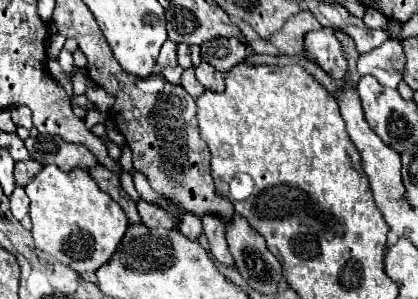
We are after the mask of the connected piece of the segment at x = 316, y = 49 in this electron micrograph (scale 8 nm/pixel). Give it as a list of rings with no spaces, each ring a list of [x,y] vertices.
[[[309,31],[305,35],[305,51],[309,53],[309,59],[317,63],[333,81],[341,81],[345,77],[347,61],[333,31]]]

